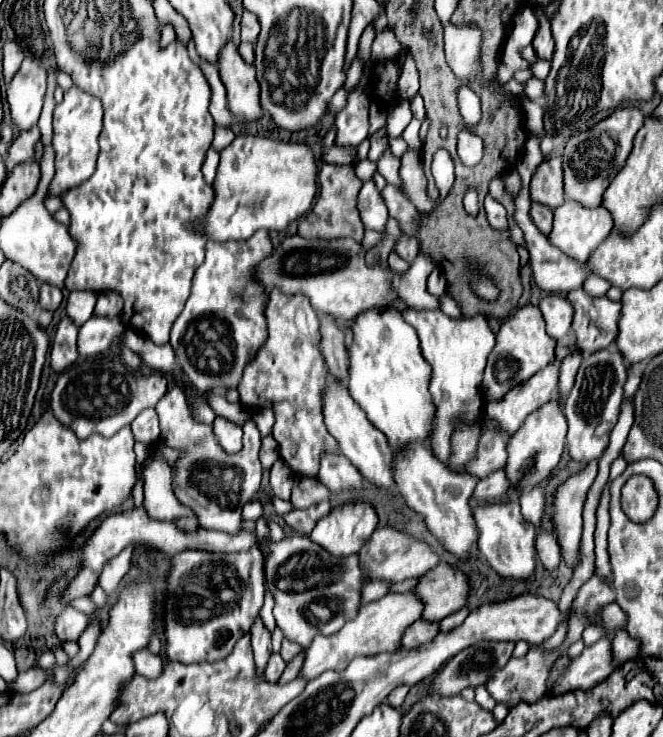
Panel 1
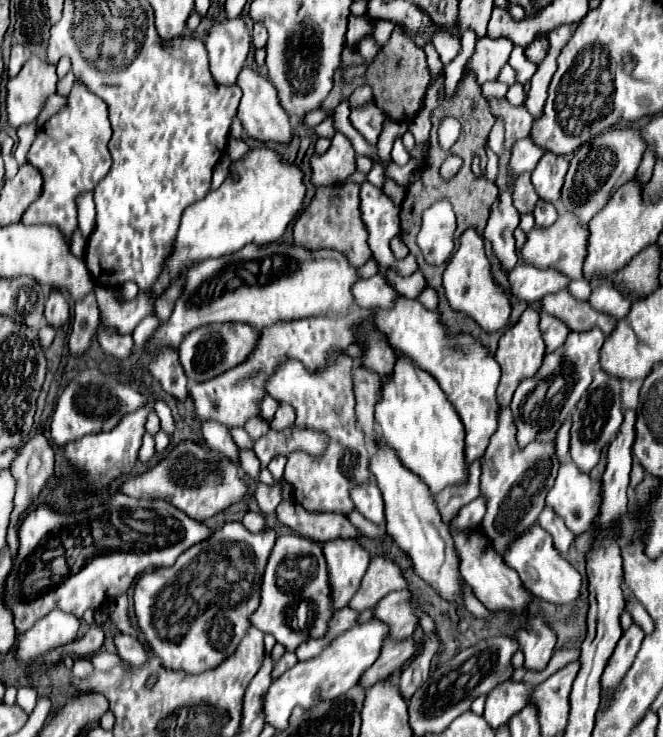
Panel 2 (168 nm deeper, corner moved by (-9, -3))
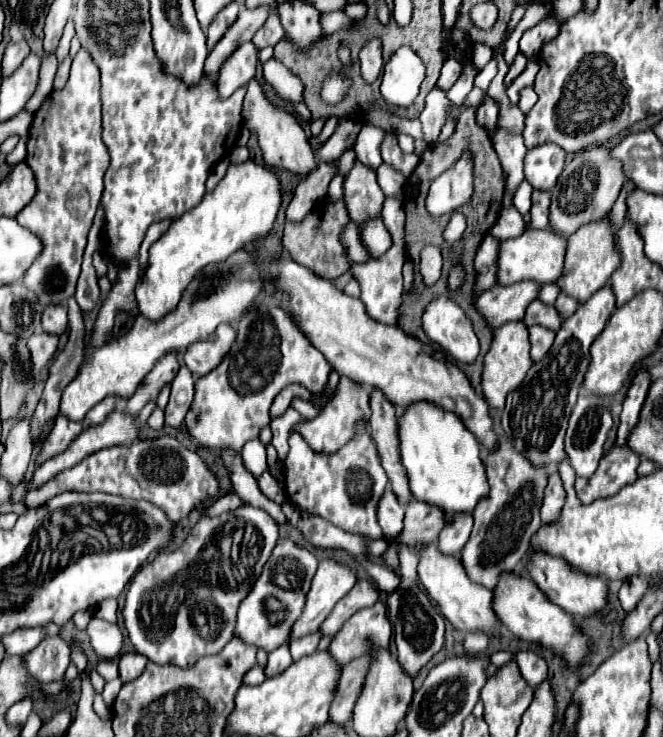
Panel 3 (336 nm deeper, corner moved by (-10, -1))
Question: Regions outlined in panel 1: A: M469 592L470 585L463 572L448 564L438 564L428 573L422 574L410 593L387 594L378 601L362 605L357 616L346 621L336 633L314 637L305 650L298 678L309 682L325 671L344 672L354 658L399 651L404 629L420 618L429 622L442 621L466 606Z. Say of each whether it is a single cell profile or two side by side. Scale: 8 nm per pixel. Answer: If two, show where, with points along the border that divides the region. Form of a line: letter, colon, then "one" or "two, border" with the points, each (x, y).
A: two, border (409, 593), (421, 603), (421, 617)

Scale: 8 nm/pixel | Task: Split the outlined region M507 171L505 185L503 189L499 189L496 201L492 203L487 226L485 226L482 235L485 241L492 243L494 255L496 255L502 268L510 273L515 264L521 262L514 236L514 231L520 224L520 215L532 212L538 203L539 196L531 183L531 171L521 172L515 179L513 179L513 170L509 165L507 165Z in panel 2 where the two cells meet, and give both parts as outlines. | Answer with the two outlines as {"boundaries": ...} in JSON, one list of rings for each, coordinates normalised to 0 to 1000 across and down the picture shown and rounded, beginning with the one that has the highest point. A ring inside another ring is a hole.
{"boundaries":[[[[765,224],[765,243],[759,256],[753,256],[748,273],[742,275],[735,307],[727,316],[732,327],[741,328],[745,346],[748,346],[757,364],[766,370],[775,365],[777,358],[786,355],[777,334],[775,313],[784,304],[784,288],[774,277],[774,231]]],[[[801,232],[786,233],[774,246],[774,277],[784,290],[802,288],[813,266],[801,248]]]]}

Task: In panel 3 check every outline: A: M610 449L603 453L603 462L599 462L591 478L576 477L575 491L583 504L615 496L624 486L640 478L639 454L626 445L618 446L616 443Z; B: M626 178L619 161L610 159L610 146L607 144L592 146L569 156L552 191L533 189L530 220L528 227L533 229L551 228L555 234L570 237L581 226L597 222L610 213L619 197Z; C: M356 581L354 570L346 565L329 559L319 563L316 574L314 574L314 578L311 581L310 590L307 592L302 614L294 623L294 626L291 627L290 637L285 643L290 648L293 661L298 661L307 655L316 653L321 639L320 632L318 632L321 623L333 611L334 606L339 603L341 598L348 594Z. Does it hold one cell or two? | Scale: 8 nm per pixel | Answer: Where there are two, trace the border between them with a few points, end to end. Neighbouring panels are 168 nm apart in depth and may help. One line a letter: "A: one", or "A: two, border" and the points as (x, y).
A: one
B: two, border (550, 191), (548, 209), (548, 226)
C: two, border (317, 631), (292, 639), (287, 644)

